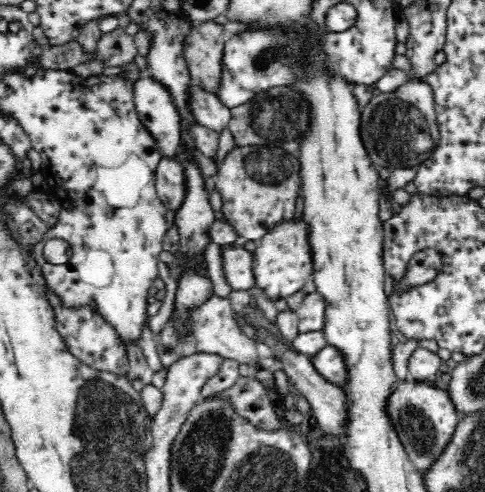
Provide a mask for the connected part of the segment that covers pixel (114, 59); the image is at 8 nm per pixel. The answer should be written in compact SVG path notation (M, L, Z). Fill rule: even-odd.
M118 27L108 33L102 33L97 40L95 56L104 66L122 66L133 62L137 54L134 39L128 35L125 28Z

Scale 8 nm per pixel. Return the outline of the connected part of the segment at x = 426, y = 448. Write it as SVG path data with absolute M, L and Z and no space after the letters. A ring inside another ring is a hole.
M397 379L386 401L388 404L384 406L384 410L388 413L398 438L402 441L412 464L424 475L424 472L428 472L428 468L440 458L461 419L450 395L446 389L426 380Z

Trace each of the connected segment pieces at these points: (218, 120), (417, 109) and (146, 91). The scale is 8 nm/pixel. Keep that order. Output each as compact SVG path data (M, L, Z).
M193 83L190 84L188 111L194 117L194 122L218 133L228 126L232 118L230 109L215 94Z
M424 80L407 81L395 92L378 94L361 112L361 138L374 164L388 168L418 167L436 150L440 132L434 109L434 92Z
M148 74L135 77L134 105L140 121L156 140L163 157L176 156L181 141L181 115L173 96Z

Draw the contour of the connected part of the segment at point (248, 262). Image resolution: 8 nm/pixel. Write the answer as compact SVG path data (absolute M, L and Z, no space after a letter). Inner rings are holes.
M241 243L221 245L221 250L223 271L232 289L248 291L254 287L253 253L244 249Z

